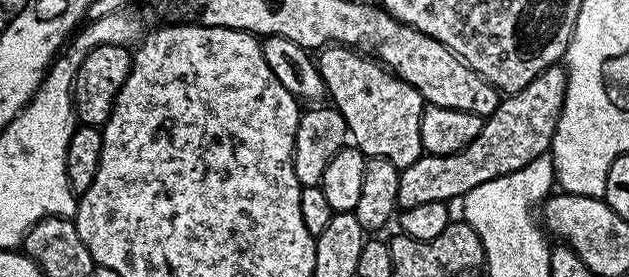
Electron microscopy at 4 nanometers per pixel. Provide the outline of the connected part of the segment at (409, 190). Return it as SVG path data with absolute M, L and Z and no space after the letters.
M562 64L550 65L529 87L521 91L504 96L500 100L497 111L493 111L486 118L477 135L477 139L470 141L461 151L449 155L427 153L417 159L417 163L409 163L409 167L400 169L399 183L397 185L397 203L400 210L417 207L421 203L448 203L458 202L473 187L481 187L481 183L489 183L489 179L497 179L501 175L509 175L513 171L521 171L525 163L533 163L533 159L544 156L550 150L551 140L557 131L559 116L565 103L567 90L567 70Z

